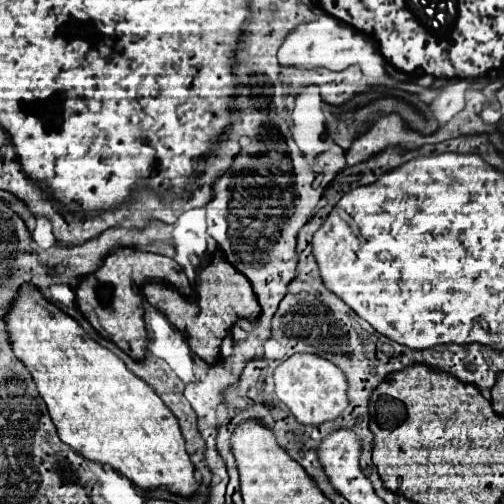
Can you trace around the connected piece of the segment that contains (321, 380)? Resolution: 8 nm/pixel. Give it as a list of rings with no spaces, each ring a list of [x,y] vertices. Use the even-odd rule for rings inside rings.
[[[298,353],[298,355],[292,355],[290,359],[282,361],[274,373],[274,381],[276,381],[278,399],[290,409],[290,413],[300,423],[332,421],[348,405],[344,373],[328,359],[322,359],[316,355]]]

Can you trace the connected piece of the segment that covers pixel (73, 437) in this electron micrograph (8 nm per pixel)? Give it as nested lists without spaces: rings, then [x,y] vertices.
[[[24,285],[20,297],[14,301],[8,317],[6,329],[10,333],[12,349],[26,369],[32,373],[40,397],[46,401],[52,423],[56,425],[62,443],[70,445],[84,459],[108,465],[110,469],[122,473],[130,483],[144,491],[166,487],[170,493],[180,497],[194,497],[200,483],[194,479],[194,465],[184,449],[184,437],[180,433],[176,417],[162,405],[160,397],[144,385],[126,365],[108,349],[92,341],[84,329],[66,313],[62,313],[54,303],[48,303],[38,289]]]

